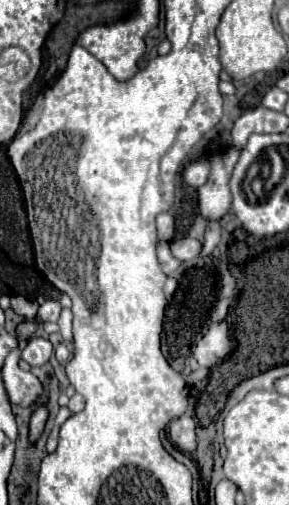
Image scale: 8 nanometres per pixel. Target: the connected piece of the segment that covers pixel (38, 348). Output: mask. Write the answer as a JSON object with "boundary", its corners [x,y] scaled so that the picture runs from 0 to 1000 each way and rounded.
{"boundary":[[[114,667],[80,691],[80,711],[100,723],[156,723],[176,711],[176,703],[183,703],[183,683],[149,667]]]}

